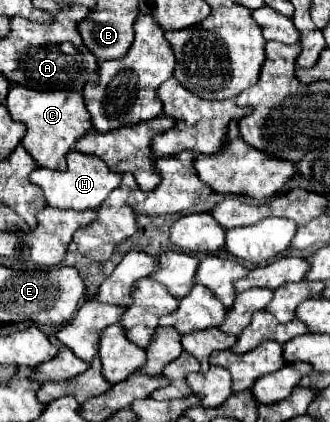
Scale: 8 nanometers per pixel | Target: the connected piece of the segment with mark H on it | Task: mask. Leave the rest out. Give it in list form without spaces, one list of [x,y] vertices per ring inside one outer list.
[[[69,151],[67,165],[69,167],[65,171],[53,171],[53,169],[39,167],[31,173],[31,181],[45,191],[45,199],[51,207],[79,209],[79,211],[99,209],[103,201],[109,197],[109,193],[121,183],[121,175],[109,171],[109,167],[93,155],[83,155],[81,151]]]

